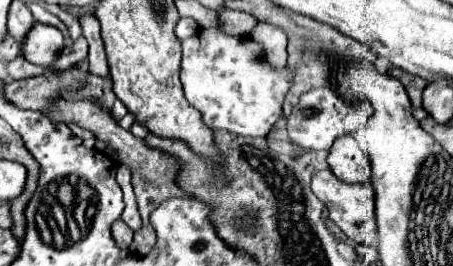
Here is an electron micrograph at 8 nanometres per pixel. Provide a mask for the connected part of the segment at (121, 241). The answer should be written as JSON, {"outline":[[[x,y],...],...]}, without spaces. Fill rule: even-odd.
{"outline":[[[118,219],[118,221],[112,225],[112,237],[114,237],[114,241],[116,241],[118,247],[128,249],[130,243],[132,243],[132,235],[134,235],[134,231],[132,231],[122,219]]]}

